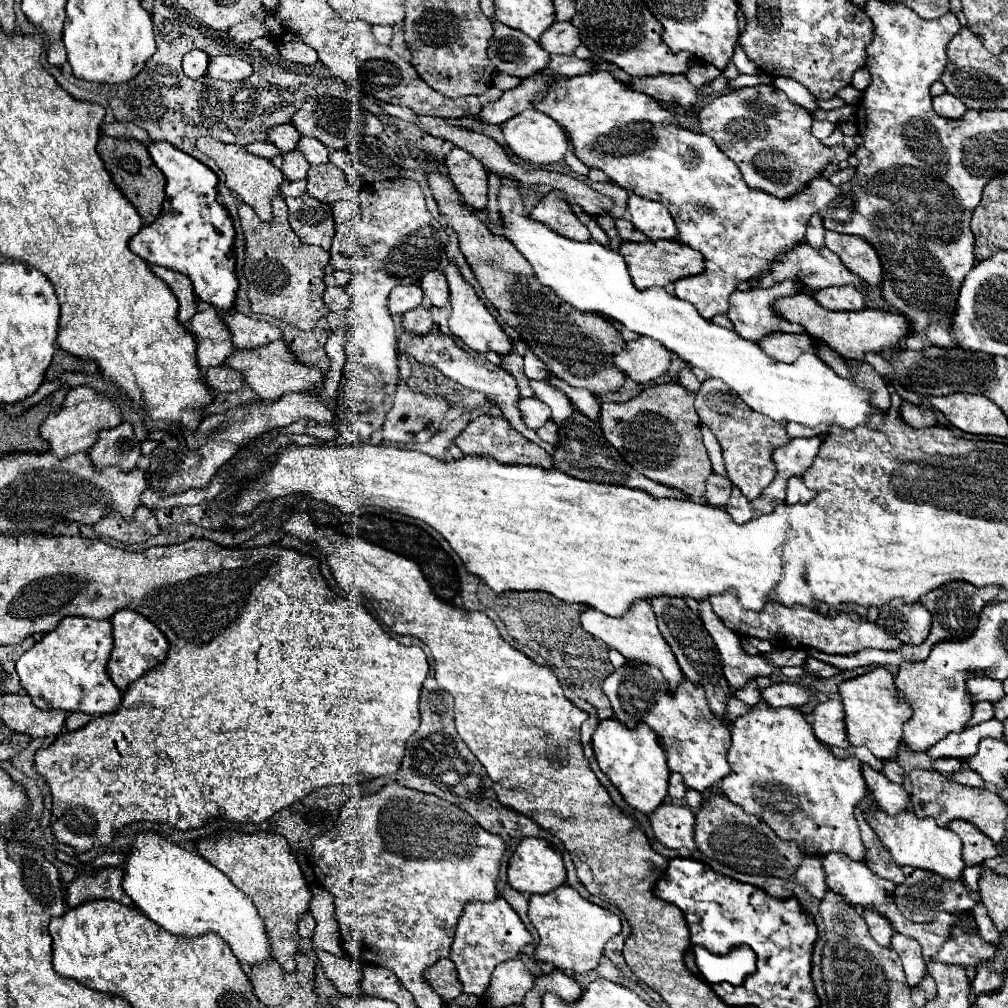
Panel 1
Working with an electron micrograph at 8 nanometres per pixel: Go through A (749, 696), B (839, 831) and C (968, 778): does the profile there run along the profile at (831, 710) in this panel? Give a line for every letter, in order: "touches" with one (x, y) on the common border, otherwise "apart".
A: apart
B: touches (817, 737)
C: apart

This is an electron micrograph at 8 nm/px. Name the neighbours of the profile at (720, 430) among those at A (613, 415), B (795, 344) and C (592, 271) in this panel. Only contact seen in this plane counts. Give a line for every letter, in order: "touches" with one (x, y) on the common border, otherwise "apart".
A: touches (696, 411)
B: apart
C: touches (744, 401)

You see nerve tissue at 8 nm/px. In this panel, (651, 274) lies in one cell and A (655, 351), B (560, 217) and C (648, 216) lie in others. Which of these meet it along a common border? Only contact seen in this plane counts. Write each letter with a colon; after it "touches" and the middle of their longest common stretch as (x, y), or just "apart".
A: apart
B: apart
C: touches (661, 239)

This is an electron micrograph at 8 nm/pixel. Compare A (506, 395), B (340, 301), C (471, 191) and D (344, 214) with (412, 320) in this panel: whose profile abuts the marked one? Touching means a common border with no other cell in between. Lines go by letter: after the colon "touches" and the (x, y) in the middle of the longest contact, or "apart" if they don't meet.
A: touches (416, 332)
B: apart
C: apart
D: apart

